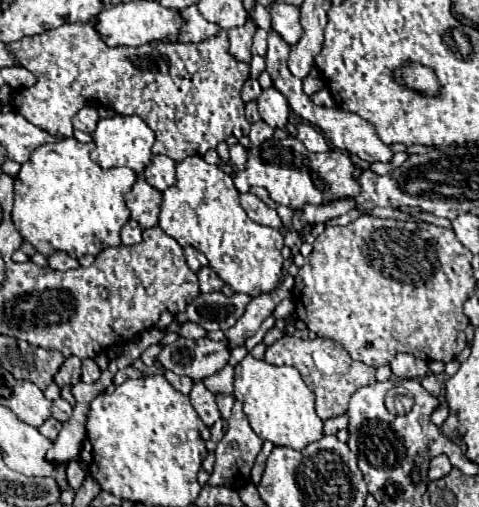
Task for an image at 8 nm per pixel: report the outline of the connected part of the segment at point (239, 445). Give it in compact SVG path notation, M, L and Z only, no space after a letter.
M235 402L233 414L229 418L227 434L223 436L223 440L217 444L217 450L215 450L215 468L213 468L213 474L209 478L209 484L211 486L225 486L231 490L241 490L245 484L251 482L251 478L249 478L251 468L253 468L255 458L261 452L261 448L263 448L263 440L251 430L247 416L243 412L243 404Z

